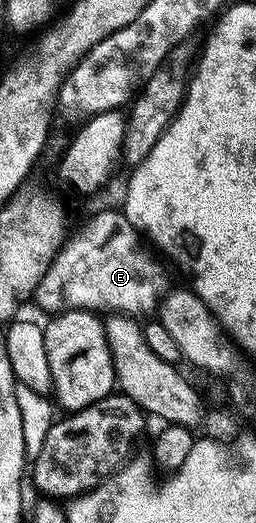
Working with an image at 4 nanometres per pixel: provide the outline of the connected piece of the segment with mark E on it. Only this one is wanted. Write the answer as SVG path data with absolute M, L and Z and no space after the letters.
M99 211L103 212L97 213L84 226L83 233L71 245L68 243L49 270L45 270L45 278L41 278L34 294L34 303L39 303L40 310L46 314L108 308L108 313L128 318L140 318L150 312L152 315L169 291L168 265L150 247L143 248L144 237L122 211Z

